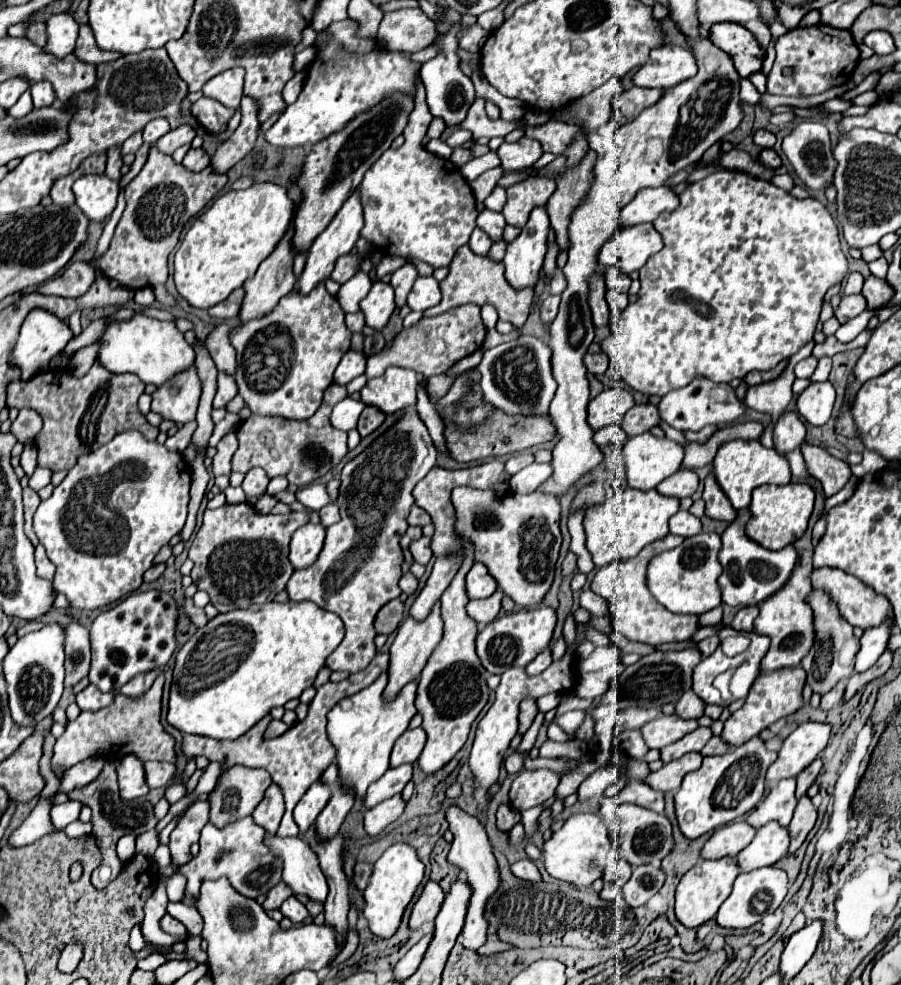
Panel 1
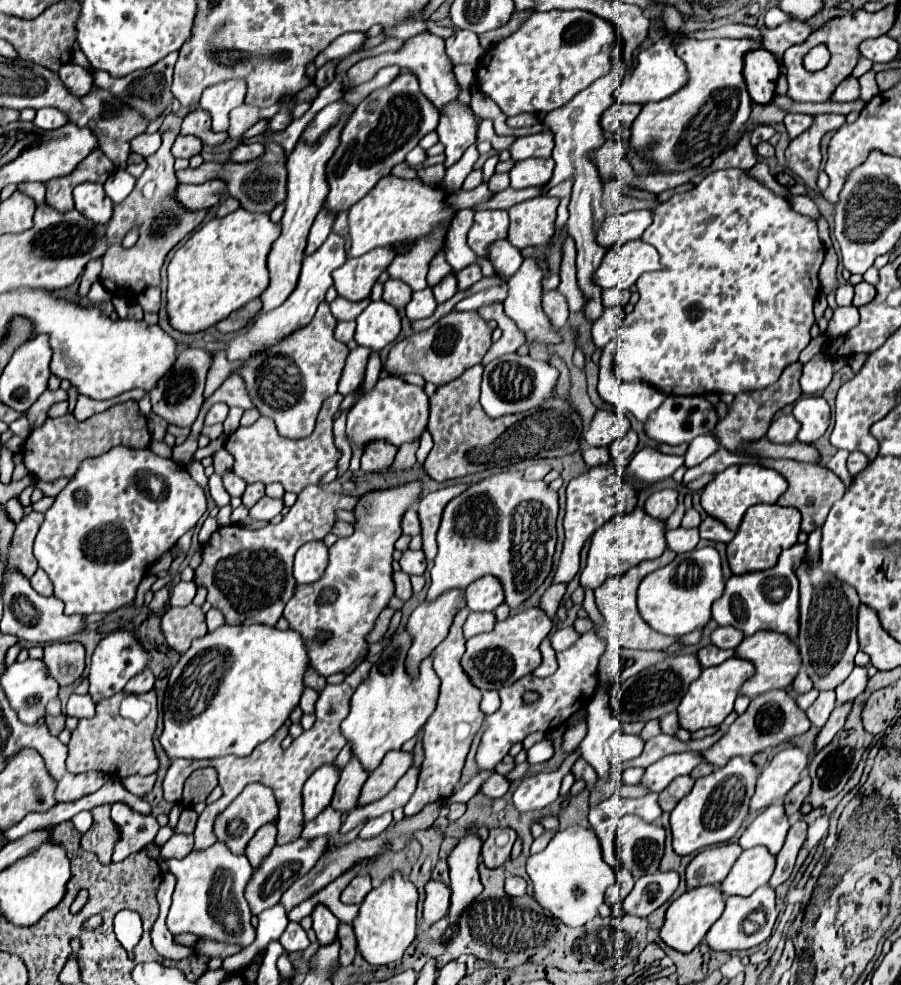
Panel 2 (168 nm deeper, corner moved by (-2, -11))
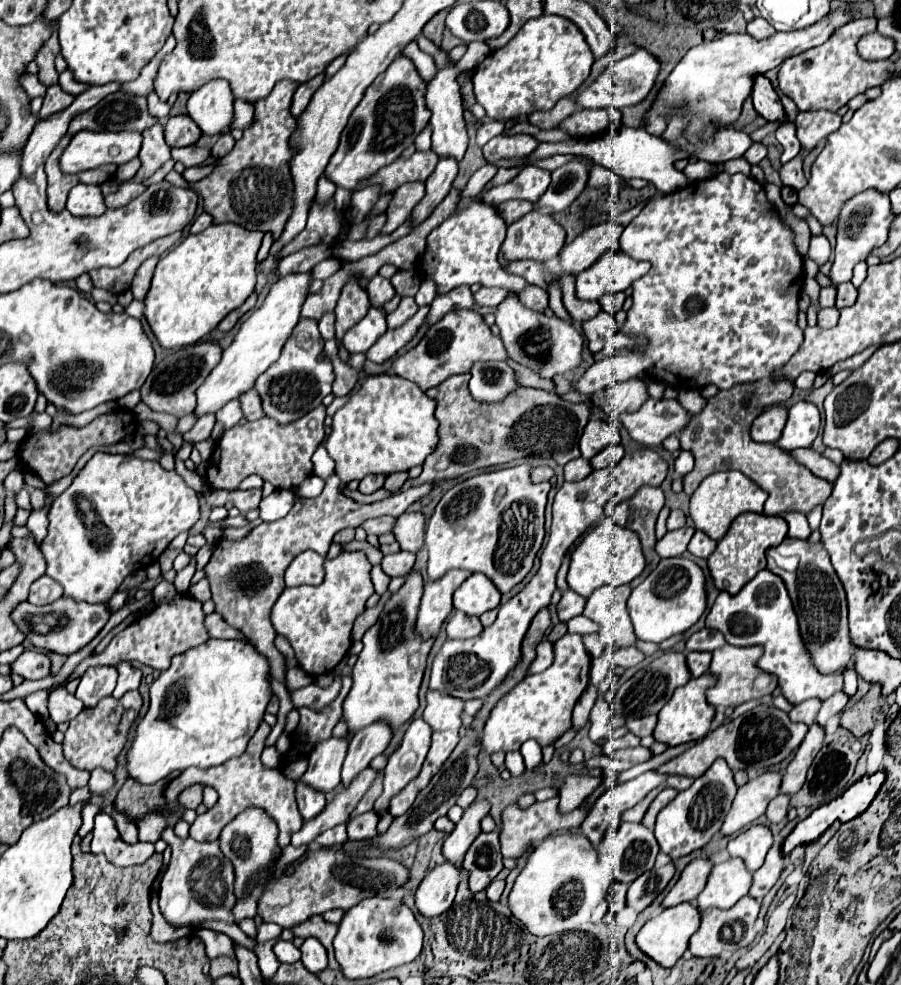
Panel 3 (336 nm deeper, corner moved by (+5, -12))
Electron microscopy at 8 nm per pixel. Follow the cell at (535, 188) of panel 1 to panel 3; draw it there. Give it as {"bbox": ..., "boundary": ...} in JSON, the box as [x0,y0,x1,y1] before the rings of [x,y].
{"bbox":[503,210,565,262],"boundary":[[[531,210],[507,228],[503,252],[509,262],[527,258],[547,262],[559,256],[563,244],[565,230],[551,216]]]}

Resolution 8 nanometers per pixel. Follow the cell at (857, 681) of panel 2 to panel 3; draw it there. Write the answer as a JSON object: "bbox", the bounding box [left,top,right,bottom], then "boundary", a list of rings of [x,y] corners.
{"bbox":[815,692,847,726],"boundary":[[[843,692],[833,694],[829,700],[825,700],[825,702],[821,704],[821,708],[819,708],[817,716],[815,716],[815,724],[825,726],[825,722],[827,722],[831,716],[839,714],[839,712],[841,712],[845,706],[847,706],[847,696],[845,696]]]}

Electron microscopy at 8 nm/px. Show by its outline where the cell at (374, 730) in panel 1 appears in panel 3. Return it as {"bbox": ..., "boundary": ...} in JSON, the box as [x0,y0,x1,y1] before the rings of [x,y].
{"bbox":[343,570,433,732],"boundary":[[[411,570],[405,576],[403,586],[385,602],[379,620],[365,632],[363,650],[359,652],[351,674],[353,686],[343,702],[343,720],[351,732],[365,728],[365,724],[371,724],[373,720],[385,720],[393,730],[397,730],[419,708],[417,694],[425,674],[427,654],[433,646],[433,638],[423,640],[415,630],[421,596],[423,576],[417,570]]]}

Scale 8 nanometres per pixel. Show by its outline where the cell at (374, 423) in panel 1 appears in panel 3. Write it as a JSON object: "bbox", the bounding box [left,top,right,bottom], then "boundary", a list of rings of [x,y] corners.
{"bbox":[359,476,385,494],"boundary":[[[367,476],[367,478],[361,480],[361,484],[359,484],[359,492],[361,492],[361,494],[373,494],[375,490],[383,488],[383,482],[385,482],[383,476]]]}

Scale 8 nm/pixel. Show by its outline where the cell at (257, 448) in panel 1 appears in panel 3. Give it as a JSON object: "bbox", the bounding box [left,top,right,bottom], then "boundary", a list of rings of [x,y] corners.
{"bbox":[205,406,325,492],"boundary":[[[317,406],[309,414],[301,416],[291,424],[277,424],[271,418],[235,424],[223,438],[215,444],[215,450],[205,466],[205,480],[215,490],[233,492],[239,488],[241,480],[251,474],[261,476],[265,482],[271,482],[275,488],[295,490],[305,478],[313,474],[311,456],[317,450],[319,442],[325,436],[325,406]]]}

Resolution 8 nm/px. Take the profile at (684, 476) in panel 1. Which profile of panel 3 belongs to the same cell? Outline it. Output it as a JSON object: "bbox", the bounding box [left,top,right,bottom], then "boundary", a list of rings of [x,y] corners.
{"bbox":[609,486,665,572],"boundary":[[[643,486],[629,500],[615,504],[609,514],[619,526],[637,532],[649,572],[661,560],[659,554],[655,552],[655,542],[657,542],[655,540],[655,522],[657,522],[657,514],[663,508],[663,504],[665,504],[665,498],[663,498],[661,488]]]}

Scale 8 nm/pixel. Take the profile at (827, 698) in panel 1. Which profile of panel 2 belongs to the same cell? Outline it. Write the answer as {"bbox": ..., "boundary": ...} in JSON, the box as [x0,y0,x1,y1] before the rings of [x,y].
{"bbox":[806,691,836,727],"boundary":[[[822,691],[818,695],[818,699],[814,701],[814,705],[806,711],[806,715],[808,715],[808,719],[816,727],[822,727],[828,721],[830,713],[834,711],[834,707],[836,707],[836,695],[834,695],[834,691]]]}

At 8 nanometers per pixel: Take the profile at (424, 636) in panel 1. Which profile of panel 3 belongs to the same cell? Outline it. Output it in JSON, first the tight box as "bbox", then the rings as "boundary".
{"bbox":[415,570,471,640],"boundary":[[[449,570],[441,580],[425,584],[425,592],[417,616],[417,628],[415,628],[425,640],[439,632],[441,624],[453,610],[451,604],[453,592],[469,576],[471,576],[469,570]]]}

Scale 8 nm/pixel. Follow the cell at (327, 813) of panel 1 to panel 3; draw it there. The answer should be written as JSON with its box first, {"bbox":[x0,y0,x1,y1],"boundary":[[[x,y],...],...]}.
{"bbox":[341,720,393,786],"boundary":[[[377,720],[353,734],[341,772],[343,786],[349,786],[349,782],[361,770],[365,770],[377,754],[381,754],[387,748],[391,736],[393,736],[393,728],[389,728],[389,724],[385,724],[383,720]]]}

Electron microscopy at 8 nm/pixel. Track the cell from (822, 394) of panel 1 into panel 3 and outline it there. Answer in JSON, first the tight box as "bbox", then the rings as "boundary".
{"bbox":[775,402,819,452],"boundary":[[[797,402],[795,406],[791,406],[783,434],[775,444],[787,452],[797,448],[809,448],[819,434],[819,426],[819,410],[809,402]]]}

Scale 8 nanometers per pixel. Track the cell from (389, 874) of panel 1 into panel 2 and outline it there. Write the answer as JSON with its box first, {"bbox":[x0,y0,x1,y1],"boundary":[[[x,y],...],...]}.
{"bbox":[352,871,418,965],"boundary":[[[394,871],[390,877],[382,881],[380,887],[374,887],[364,897],[360,913],[352,925],[358,937],[358,949],[370,965],[388,965],[404,955],[406,947],[416,937],[416,903],[418,889],[400,871]]]}

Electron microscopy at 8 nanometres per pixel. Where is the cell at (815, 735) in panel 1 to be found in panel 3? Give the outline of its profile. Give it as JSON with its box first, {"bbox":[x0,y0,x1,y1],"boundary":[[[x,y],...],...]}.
{"bbox":[721,772,781,836],"boundary":[[[765,772],[741,786],[731,804],[731,810],[723,820],[721,836],[733,836],[735,832],[753,824],[761,814],[765,814],[767,804],[779,794],[779,784],[781,774]]]}

